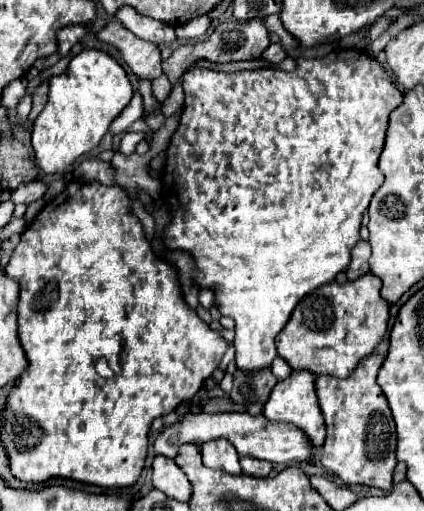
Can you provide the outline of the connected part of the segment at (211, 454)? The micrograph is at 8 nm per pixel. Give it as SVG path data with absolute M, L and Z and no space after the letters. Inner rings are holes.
M214 439L214 441L208 441L206 445L202 445L200 449L202 449L202 461L206 467L222 469L232 475L242 473L238 451L234 449L234 445L230 445L230 441Z

